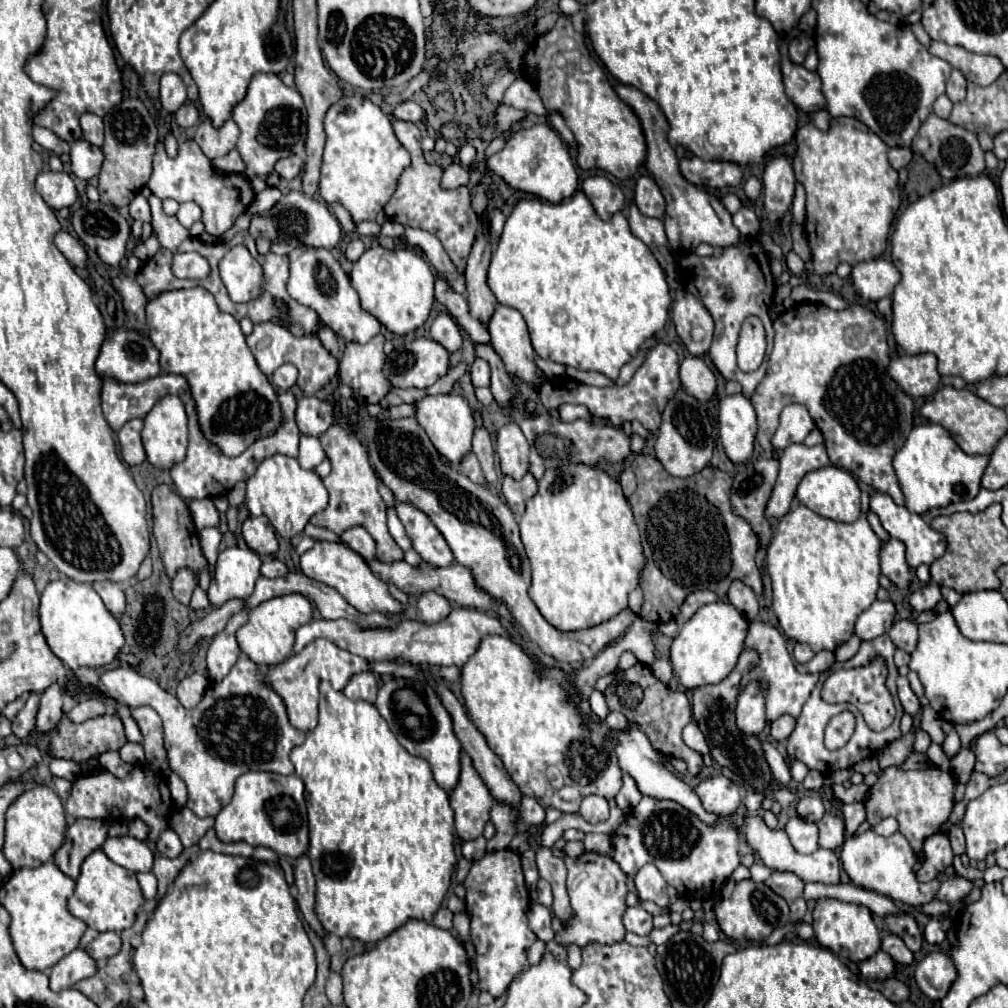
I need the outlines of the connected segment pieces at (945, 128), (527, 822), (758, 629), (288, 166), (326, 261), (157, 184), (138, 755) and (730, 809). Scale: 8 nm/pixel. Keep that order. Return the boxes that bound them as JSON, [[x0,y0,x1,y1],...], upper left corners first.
[[912,114,984,180],[488,796,544,850],[740,622,820,722],[276,156,304,180],[288,246,380,344],[148,142,254,236],[120,742,144,764],[696,776,742,816]]

